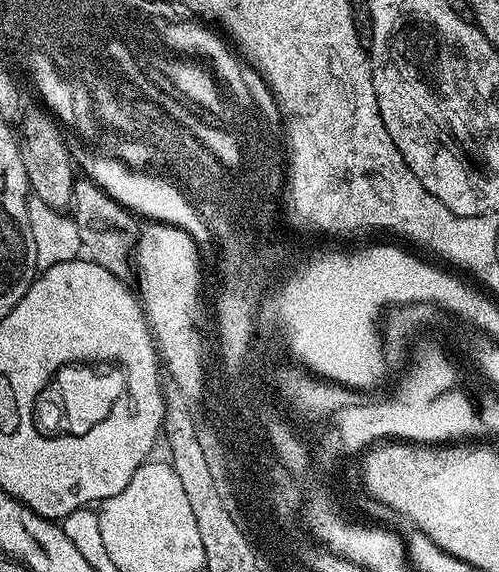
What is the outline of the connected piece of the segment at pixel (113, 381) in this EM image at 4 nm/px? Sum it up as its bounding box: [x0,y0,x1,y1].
[38,359,128,437]

